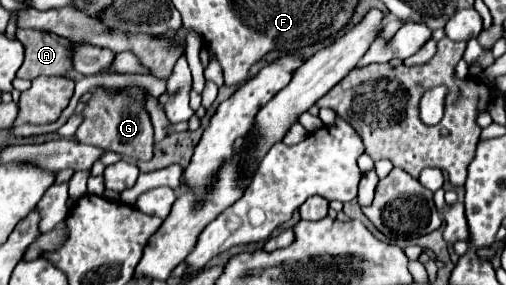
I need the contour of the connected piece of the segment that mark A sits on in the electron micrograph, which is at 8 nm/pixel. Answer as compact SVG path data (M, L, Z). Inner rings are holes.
M19 30L17 38L25 48L25 58L16 77L67 76L75 70L73 48L79 46L77 42L41 30Z

